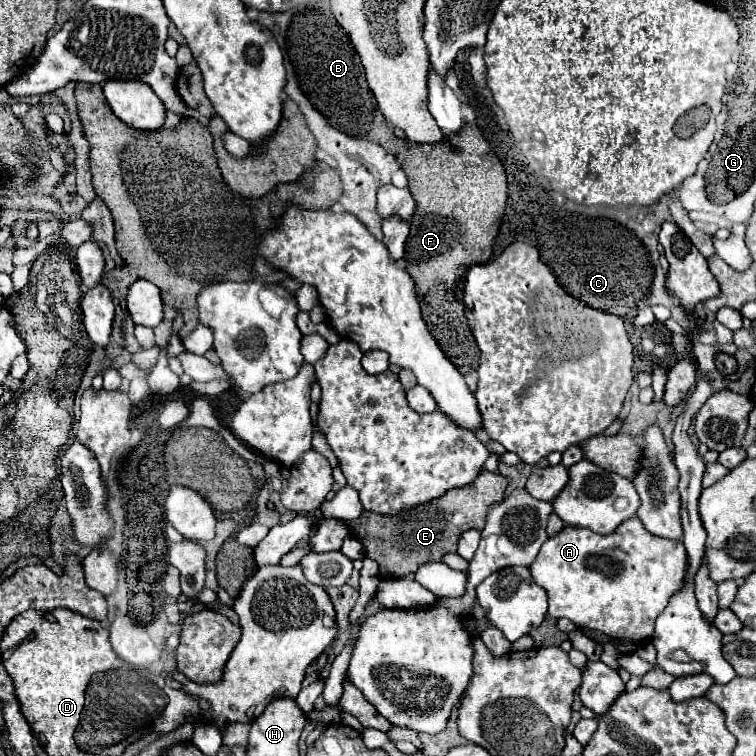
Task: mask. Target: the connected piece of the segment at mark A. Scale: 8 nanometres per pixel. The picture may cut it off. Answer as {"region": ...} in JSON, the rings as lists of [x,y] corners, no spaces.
{"region":[[[640,518],[626,520],[618,532],[612,534],[596,534],[588,528],[566,526],[556,536],[548,538],[536,560],[530,566],[530,572],[538,584],[548,592],[548,614],[554,618],[568,618],[578,628],[598,630],[610,638],[632,640],[640,644],[642,640],[650,640],[654,634],[654,622],[668,606],[668,600],[682,590],[684,574],[688,572],[688,554],[682,542],[666,540],[646,532]]]}

